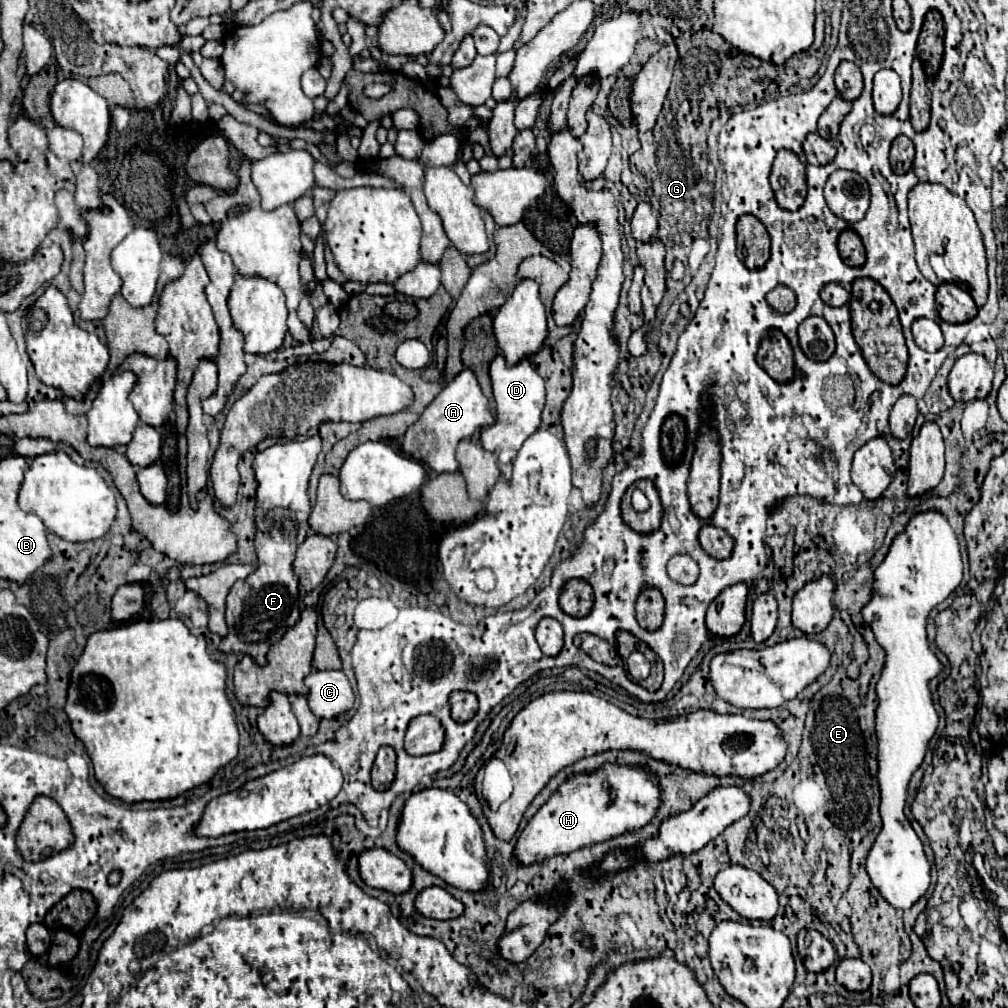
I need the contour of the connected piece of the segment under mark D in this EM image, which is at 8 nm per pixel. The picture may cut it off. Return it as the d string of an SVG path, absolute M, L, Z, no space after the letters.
M497 356L491 362L489 374L491 374L493 394L497 402L497 418L495 418L495 424L481 430L481 444L485 450L499 454L501 476L505 480L511 480L513 460L519 448L541 424L541 412L545 406L545 386L543 386L543 378L535 372L529 360L521 360L515 366L507 366L503 356Z

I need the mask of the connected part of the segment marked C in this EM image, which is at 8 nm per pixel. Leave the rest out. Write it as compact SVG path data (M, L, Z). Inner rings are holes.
M313 670L305 684L309 686L309 708L317 718L335 718L353 708L355 694L343 670Z

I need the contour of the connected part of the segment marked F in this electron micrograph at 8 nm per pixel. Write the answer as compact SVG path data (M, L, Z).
M321 438L277 442L255 456L257 478L257 508L255 508L255 546L259 568L233 584L227 596L227 626L229 634L221 640L221 652L249 654L259 666L267 664L269 648L299 620L299 576L293 570L297 548L309 534L311 502L307 496L309 476L321 452Z

